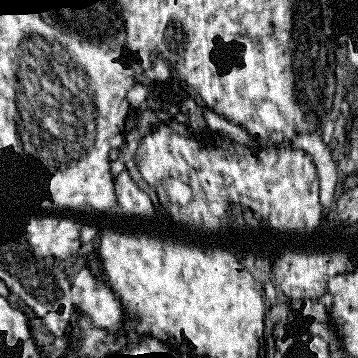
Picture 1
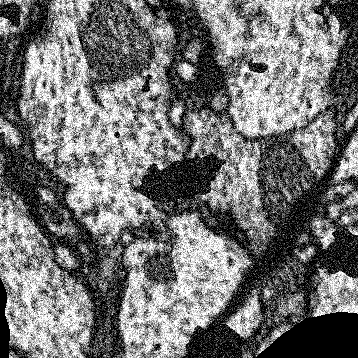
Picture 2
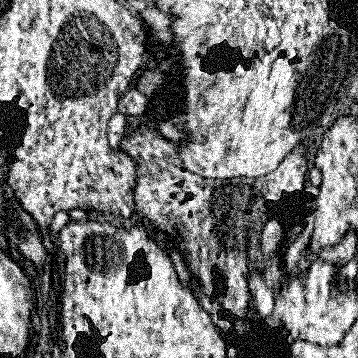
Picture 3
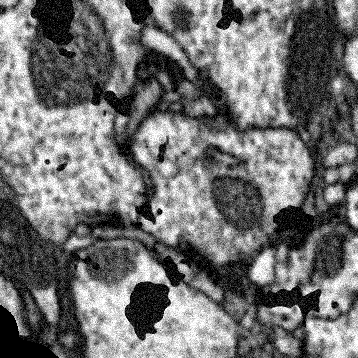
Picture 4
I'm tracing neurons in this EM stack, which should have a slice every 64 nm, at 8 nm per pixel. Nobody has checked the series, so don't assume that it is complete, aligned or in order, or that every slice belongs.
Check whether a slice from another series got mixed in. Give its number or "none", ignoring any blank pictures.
none

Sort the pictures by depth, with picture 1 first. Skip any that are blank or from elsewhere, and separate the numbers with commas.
1, 4, 3, 2

